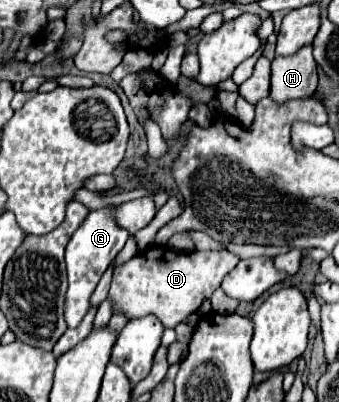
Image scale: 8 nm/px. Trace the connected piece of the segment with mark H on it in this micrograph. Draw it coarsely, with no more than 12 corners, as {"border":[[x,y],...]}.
{"border":[[312,47],[272,61],[270,97],[282,105],[318,87]]}

